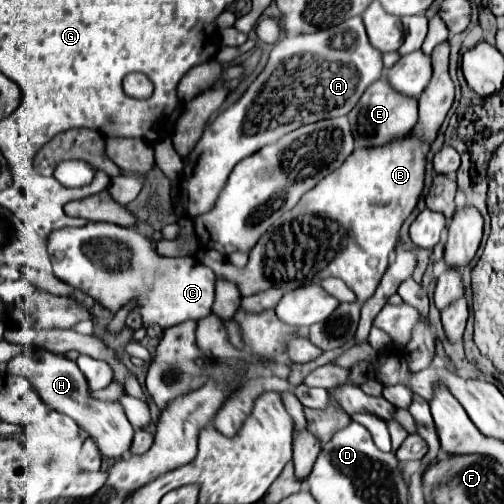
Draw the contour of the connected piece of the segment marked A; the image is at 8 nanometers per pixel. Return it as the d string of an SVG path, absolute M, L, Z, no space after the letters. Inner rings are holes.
M360 17L318 33L280 37L262 73L238 101L220 111L212 123L206 123L200 141L186 157L180 180L182 213L186 217L206 213L240 159L306 123L348 115L362 93L380 79L382 69L382 53L370 45ZM308 97L312 97L312 107Z

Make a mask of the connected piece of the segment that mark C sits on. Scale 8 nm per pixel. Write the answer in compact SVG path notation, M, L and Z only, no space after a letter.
M86 223L84 227L62 227L48 235L46 245L52 257L54 275L76 289L86 291L110 311L118 311L132 297L136 297L142 319L154 321L162 329L170 329L188 319L200 321L214 313L214 271L206 265L200 265L200 261L194 257L158 257L158 253L150 245L150 239L136 233L134 229L126 229L114 223Z

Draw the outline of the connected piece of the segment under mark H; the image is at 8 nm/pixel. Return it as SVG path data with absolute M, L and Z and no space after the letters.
M46 349L24 351L24 353L20 353L20 355L16 355L16 357L12 357L8 361L8 373L10 375L22 375L22 377L26 377L34 385L34 389L38 391L38 395L42 397L42 401L50 409L60 411L60 413L72 417L78 425L82 425L82 429L90 437L96 439L98 449L100 449L100 453L104 457L116 459L116 457L124 457L130 451L132 437L134 437L134 427L126 421L120 403L118 401L104 403L104 401L90 399L88 383L86 383L82 371L68 357L50 353Z

